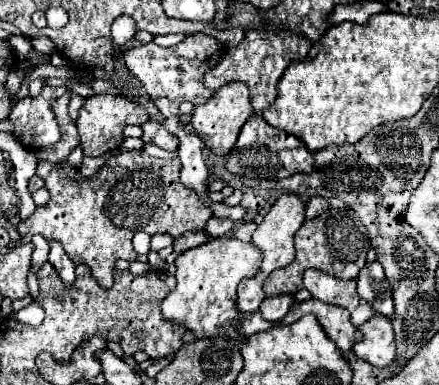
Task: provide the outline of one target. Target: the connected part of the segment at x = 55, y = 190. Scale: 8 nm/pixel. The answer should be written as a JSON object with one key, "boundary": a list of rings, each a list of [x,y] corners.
{"boundary":[[[126,151],[116,157],[108,157],[94,177],[82,177],[82,173],[66,161],[38,163],[36,175],[44,179],[44,187],[50,191],[50,201],[36,207],[36,211],[18,223],[16,231],[24,235],[42,235],[44,239],[60,241],[68,257],[78,263],[86,263],[92,275],[102,287],[112,287],[112,267],[116,259],[136,261],[132,237],[138,231],[152,235],[170,233],[174,239],[186,231],[202,229],[212,211],[208,205],[184,187],[180,181],[180,159],[156,159],[144,151]]]}

